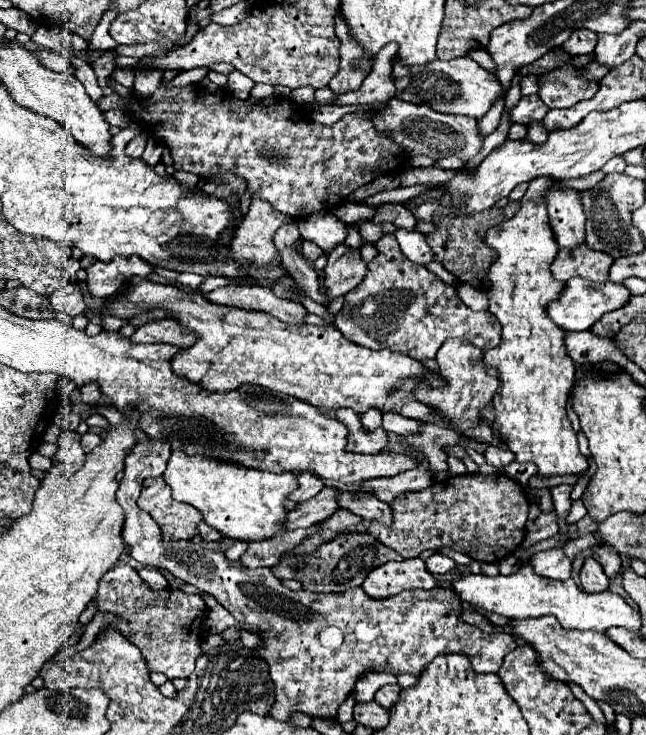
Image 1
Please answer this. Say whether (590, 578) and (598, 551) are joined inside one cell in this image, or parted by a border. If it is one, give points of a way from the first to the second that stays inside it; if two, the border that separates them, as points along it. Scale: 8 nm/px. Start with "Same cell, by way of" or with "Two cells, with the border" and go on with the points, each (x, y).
Two cells, with the border (592, 557), (595, 560), (597, 560), (599, 564), (601, 564), (603, 570), (605, 571), (605, 574), (610, 578), (610, 580)

